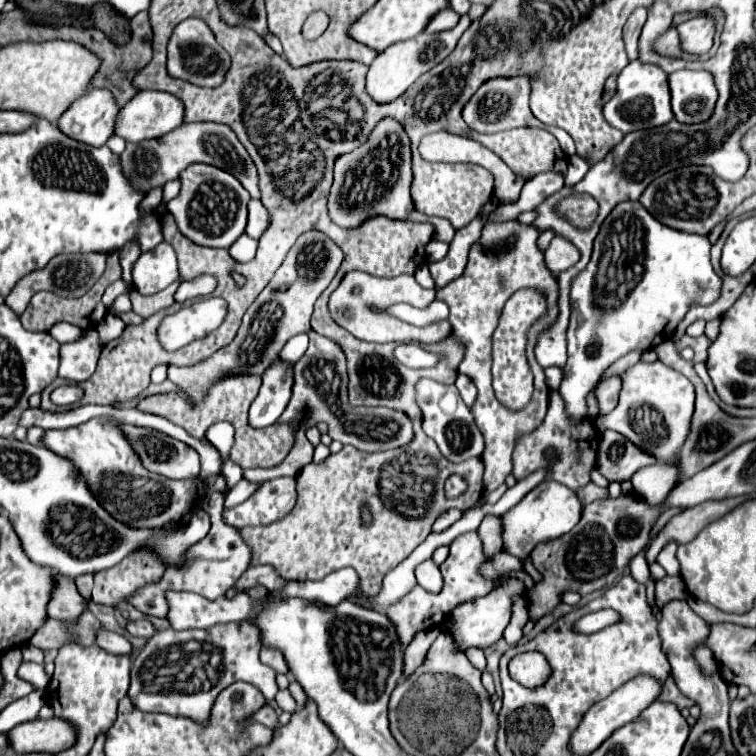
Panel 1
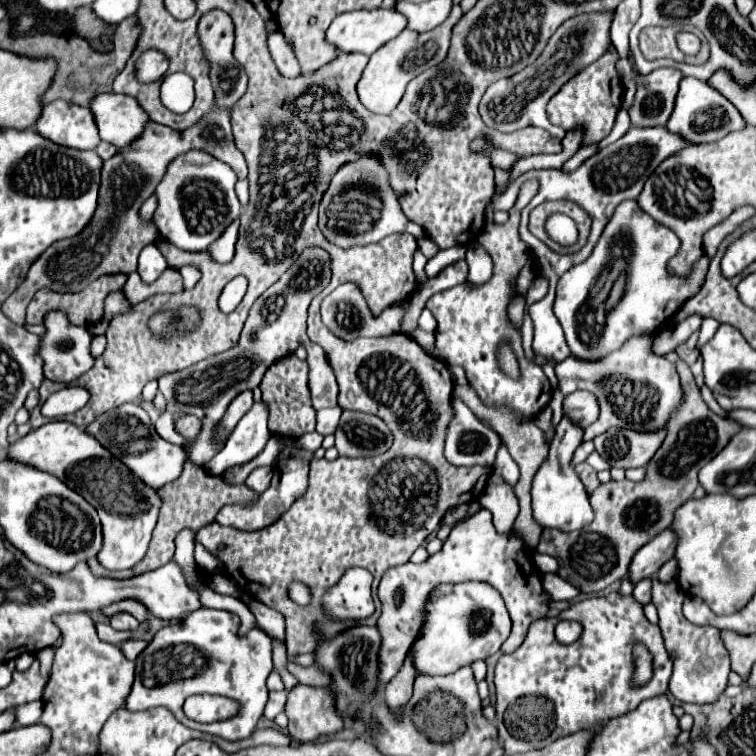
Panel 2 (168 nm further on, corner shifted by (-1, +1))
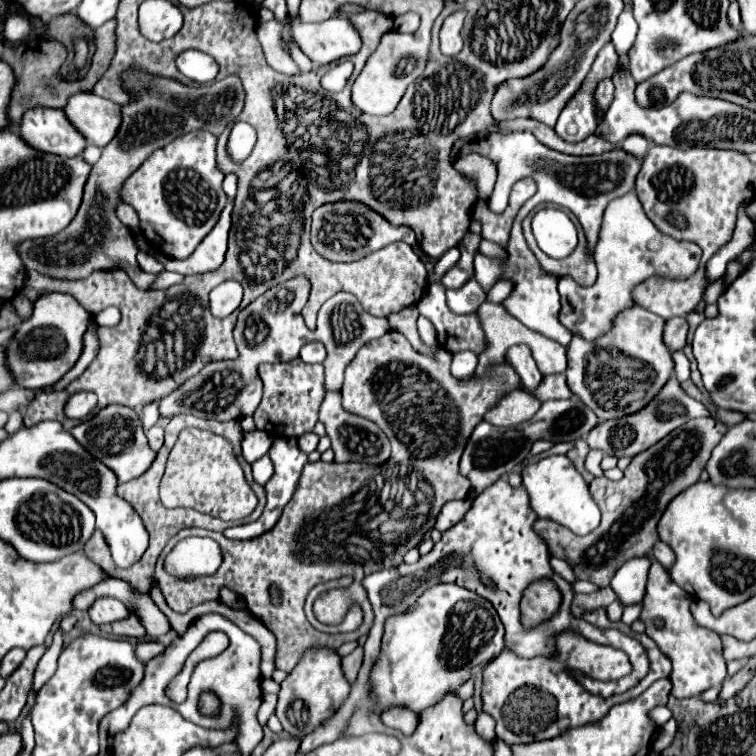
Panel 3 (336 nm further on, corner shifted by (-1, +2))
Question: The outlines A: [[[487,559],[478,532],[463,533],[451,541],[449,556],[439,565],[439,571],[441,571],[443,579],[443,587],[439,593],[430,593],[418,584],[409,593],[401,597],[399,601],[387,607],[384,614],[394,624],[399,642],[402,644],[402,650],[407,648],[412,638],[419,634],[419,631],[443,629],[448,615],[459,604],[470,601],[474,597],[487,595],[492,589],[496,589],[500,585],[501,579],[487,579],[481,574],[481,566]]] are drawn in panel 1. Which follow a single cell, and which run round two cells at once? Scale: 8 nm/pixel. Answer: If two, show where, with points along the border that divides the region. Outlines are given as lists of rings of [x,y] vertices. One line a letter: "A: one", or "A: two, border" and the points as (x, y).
A: one

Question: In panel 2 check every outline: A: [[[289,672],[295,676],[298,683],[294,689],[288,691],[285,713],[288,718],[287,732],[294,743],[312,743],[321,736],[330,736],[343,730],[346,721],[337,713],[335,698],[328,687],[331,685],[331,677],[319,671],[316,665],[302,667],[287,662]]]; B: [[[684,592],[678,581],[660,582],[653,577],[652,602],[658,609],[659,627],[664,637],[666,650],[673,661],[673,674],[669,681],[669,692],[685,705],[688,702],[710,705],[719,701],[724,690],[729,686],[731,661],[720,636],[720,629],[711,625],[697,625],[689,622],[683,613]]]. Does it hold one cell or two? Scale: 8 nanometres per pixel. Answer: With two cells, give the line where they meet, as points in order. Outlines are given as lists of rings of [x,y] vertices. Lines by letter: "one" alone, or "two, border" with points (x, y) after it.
A: two, border (299, 684), (324, 686), (327, 688)
B: one

